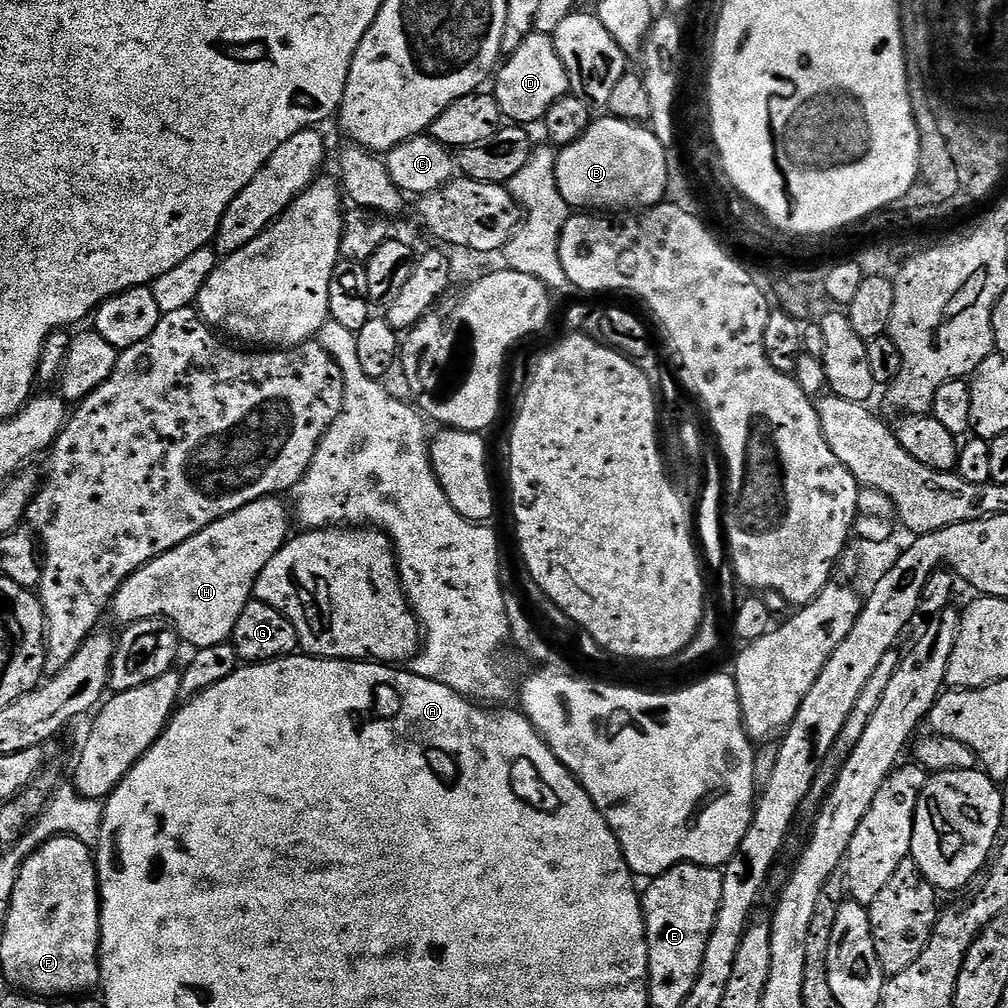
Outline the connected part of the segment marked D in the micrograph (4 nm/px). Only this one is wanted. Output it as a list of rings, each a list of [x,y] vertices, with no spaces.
[[[537,31],[530,33],[526,42],[495,69],[495,80],[494,95],[501,117],[516,126],[539,125],[550,106],[554,106],[558,98],[569,95],[566,66],[562,66],[562,58],[558,58],[552,37]]]

